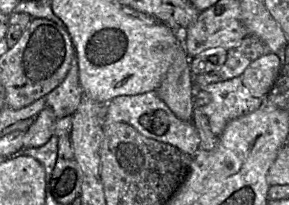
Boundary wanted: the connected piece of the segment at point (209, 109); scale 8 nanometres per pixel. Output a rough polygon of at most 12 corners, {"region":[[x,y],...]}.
{"region":[[241,77],[202,85],[201,106],[219,137],[229,121],[263,105]]}

